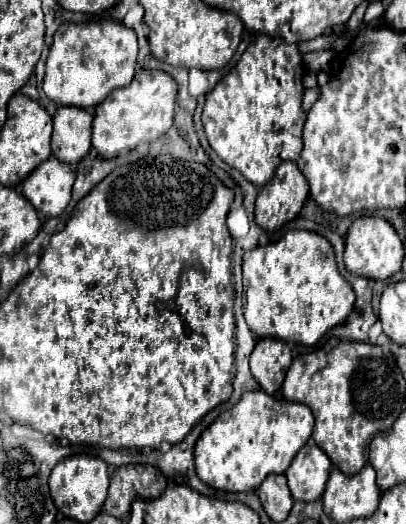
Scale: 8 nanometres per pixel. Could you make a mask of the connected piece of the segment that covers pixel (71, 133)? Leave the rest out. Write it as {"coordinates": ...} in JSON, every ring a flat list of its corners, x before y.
{"coordinates":[[58,108,54,114,52,132,52,156,78,164,90,150,92,116,84,108]]}

